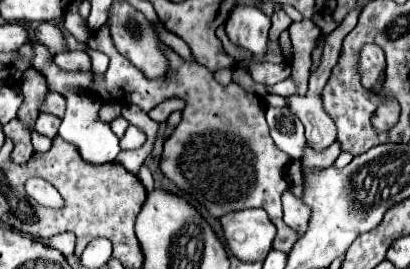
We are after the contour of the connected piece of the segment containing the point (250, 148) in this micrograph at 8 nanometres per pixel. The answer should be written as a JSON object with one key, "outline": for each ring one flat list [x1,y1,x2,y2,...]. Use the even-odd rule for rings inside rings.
{"outline":[[107,25,91,33,88,46,109,57,105,77,97,77,91,71,89,73,61,71,49,59,49,53,45,51,45,47,41,47,39,43,33,43,35,57,31,65,47,77,49,89,57,93,63,93,65,87,71,87,71,85,79,89,89,89,89,91,95,89,97,97,101,99,103,99,103,93,107,99,111,97,111,101,119,101,119,95,121,95,125,103,139,105,143,111,151,111,151,107,159,105,161,99,165,97,185,99,187,105,181,119,181,137,173,137,171,141,173,145,163,145,161,171,167,175,169,181,173,181,181,189,183,195,193,195,189,199,201,203,215,217,223,217,225,213,231,213,237,209,263,207,269,213,273,225,277,227,273,249,289,253,299,239,297,231,283,223,283,215,281,215,281,195,285,193,285,189,289,189,285,175,281,177,281,169,285,169,285,165,289,163,289,155,277,149,273,139,269,137,269,127,265,121,267,105,263,103,263,99,259,95,247,93,237,83,229,83,227,87,219,85,207,67,201,67,195,61,187,61,179,57,165,43,161,43,161,47,165,47,165,57,169,59,169,71,165,73,165,79,163,77,147,79,137,67,133,67,123,55,117,53,117,49,113,47,113,41,109,39],[249,157,251,157,251,177,249,177]]}

